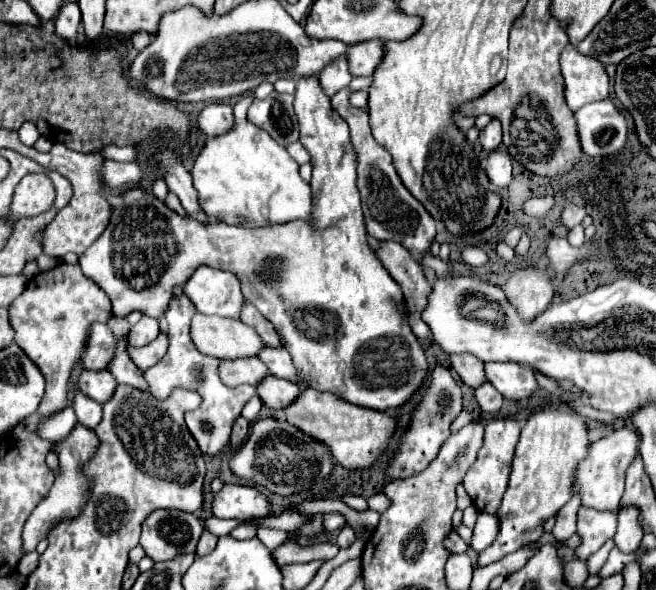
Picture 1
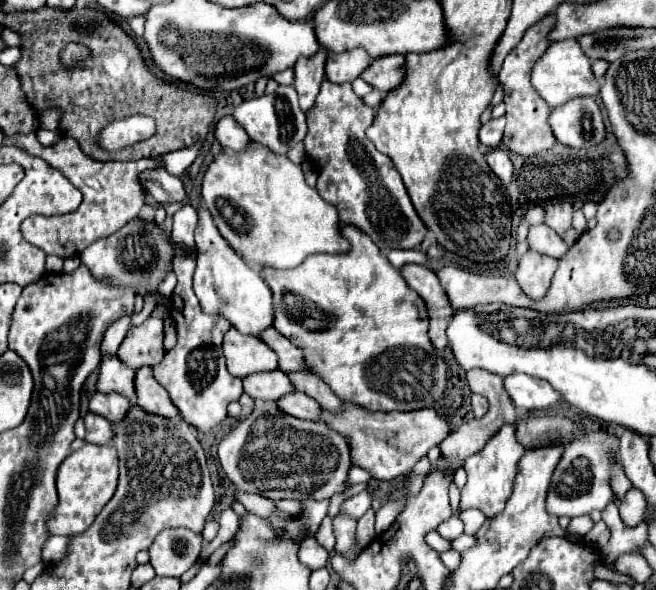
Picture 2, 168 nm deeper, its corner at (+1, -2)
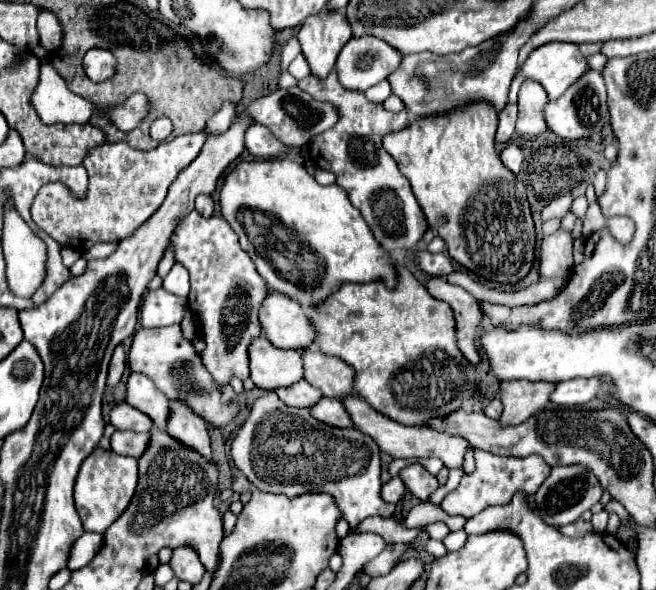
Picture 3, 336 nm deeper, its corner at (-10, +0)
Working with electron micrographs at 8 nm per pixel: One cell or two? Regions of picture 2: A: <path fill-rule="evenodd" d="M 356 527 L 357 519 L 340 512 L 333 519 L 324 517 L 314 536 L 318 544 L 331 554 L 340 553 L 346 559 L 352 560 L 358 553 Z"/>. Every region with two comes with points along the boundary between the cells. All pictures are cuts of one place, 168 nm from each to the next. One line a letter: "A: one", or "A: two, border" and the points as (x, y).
A: two, border (333, 519), (334, 535), (334, 551)

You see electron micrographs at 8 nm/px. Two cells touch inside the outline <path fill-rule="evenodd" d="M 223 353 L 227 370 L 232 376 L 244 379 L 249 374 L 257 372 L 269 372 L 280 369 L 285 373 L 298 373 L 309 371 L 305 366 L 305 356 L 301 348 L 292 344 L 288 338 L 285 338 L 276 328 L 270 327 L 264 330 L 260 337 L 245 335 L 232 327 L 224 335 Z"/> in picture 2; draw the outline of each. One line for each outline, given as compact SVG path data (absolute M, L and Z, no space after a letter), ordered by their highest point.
M234 327L224 335L223 353L227 370L237 378L279 369L279 358L272 348L260 337L242 334Z
M270 327L264 330L260 336L279 358L279 369L285 373L298 373L309 371L305 366L305 356L301 348L292 344L288 338L285 338L276 328Z

